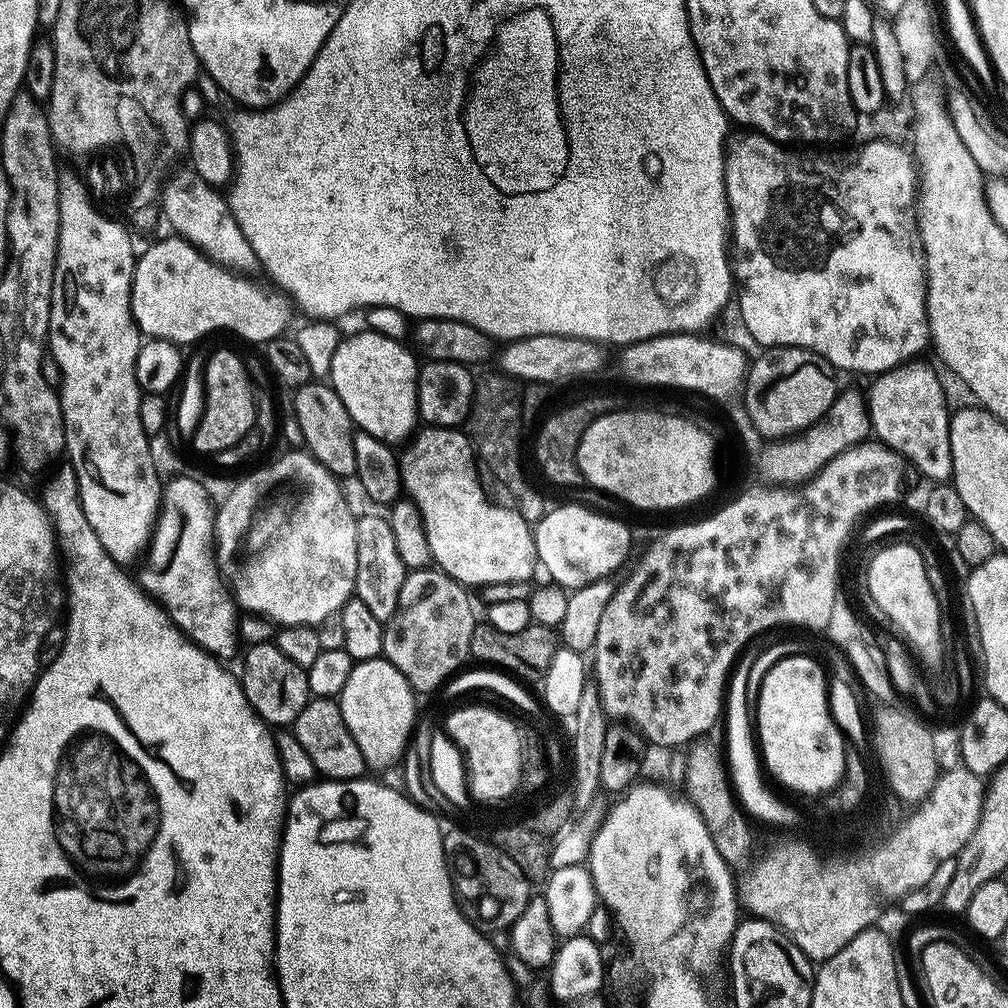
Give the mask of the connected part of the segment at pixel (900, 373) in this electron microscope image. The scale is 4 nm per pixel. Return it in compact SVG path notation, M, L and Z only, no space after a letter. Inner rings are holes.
M909 362L899 368L881 372L866 388L868 417L872 420L875 439L894 449L928 482L952 479L953 461L950 442L950 407L944 397L944 384L928 364Z

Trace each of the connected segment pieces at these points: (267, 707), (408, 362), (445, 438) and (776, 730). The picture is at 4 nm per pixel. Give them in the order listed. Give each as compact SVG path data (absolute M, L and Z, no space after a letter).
M272 642L249 645L246 651L240 681L247 700L264 723L274 728L289 727L312 696L307 671L291 662Z
M371 330L363 331L356 332L353 336L345 335L338 350L334 350L330 383L338 398L342 398L342 406L346 406L353 425L359 431L396 446L399 445L399 440L407 441L418 424L418 356L411 347L407 348L407 343L386 338Z
M424 426L407 441L406 447L408 449L404 453L401 451L398 456L400 483L407 499L413 500L422 514L426 542L430 542L435 567L465 586L531 581L535 572L538 572L536 537L533 529L520 517L515 507L503 508L500 504L491 504L488 501L488 496L480 485L480 476L476 473L478 460L474 455L471 439L460 428Z
M788 654L782 658L758 686L760 698L754 702L754 728L758 733L758 747L762 764L780 784L819 797L828 794L841 783L845 775L846 737L832 719L829 708L829 677L826 668L808 656Z

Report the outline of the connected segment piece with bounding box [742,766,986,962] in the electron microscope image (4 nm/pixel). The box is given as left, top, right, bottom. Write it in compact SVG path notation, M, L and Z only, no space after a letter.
M960 766L953 773L950 782L936 784L928 799L911 813L910 822L906 822L895 835L892 844L883 851L876 852L871 859L851 863L846 858L840 860L824 860L821 853L813 855L807 850L806 843L784 844L776 848L752 873L748 881L742 884L742 904L748 908L753 917L769 920L781 928L813 962L829 960L846 942L850 942L862 930L873 927L876 920L884 912L887 904L903 901L910 890L918 890L922 882L927 882L933 876L934 870L942 866L942 862L959 857L960 852L970 842L976 828L981 824L984 814L986 784L981 777L976 776L969 768Z

